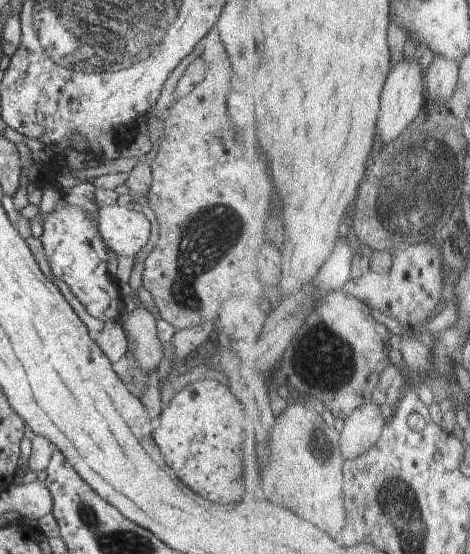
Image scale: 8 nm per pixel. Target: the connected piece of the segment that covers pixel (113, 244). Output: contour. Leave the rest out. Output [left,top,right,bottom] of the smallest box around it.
[97,206,154,258]

